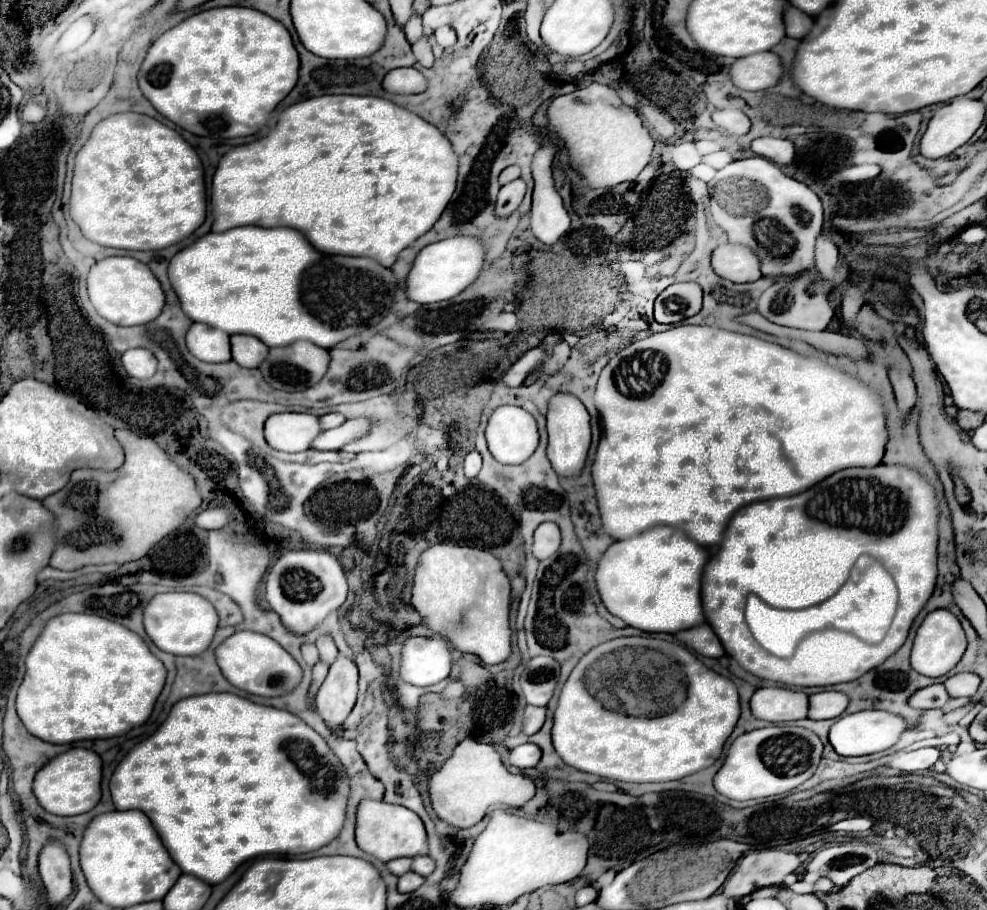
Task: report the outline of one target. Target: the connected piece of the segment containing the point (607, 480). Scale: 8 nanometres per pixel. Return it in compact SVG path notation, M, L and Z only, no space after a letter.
M674 326L666 332L652 334L650 338L630 344L626 352L660 352L662 356L666 356L668 376L662 380L660 388L652 392L652 398L628 398L620 394L616 396L616 408L608 408L608 366L602 370L600 380L598 380L594 404L598 406L598 412L602 416L602 438L596 448L596 458L592 464L592 484L596 490L596 502L600 510L602 528L614 540L624 540L652 526L666 524L674 528L684 528L684 532L700 546L712 546L720 542L728 520L740 506L768 500L768 498L800 494L812 488L812 484L818 484L820 480L832 476L832 472L838 472L844 468L856 468L856 466L870 468L870 466L880 464L884 456L884 440L888 440L888 436L884 436L884 408L880 404L878 392L840 370L834 370L832 366L828 366L826 362L820 362L818 358L800 356L794 350L764 342L756 336L736 334L722 328L714 328L714 326Z

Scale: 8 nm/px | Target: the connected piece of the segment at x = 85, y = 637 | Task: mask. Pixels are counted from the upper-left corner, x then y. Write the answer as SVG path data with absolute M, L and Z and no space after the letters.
M60 614L46 622L26 656L24 682L18 688L16 710L28 732L44 742L72 744L78 740L114 738L142 726L152 714L154 702L166 680L164 664L148 650L144 640L92 614Z

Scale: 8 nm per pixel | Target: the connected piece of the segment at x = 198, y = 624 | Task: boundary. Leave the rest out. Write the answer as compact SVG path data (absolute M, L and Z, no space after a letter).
M164 592L156 594L148 606L144 608L144 630L150 636L150 640L164 652L170 652L174 656L196 656L202 654L216 632L218 626L218 614L214 606L190 592L178 592L178 594L188 594L188 596L174 596L174 592Z

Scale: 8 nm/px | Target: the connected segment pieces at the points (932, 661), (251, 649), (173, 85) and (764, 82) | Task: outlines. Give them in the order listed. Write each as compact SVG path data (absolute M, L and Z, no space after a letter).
M934 610L922 620L920 628L916 630L910 664L916 672L938 678L938 676L948 674L960 662L964 650L966 650L966 636L964 636L964 630L962 630L958 618L948 610Z
M236 632L230 638L226 638L216 650L214 650L216 662L224 674L224 678L248 692L248 694L258 694L258 696L282 696L292 692L296 684L300 684L302 670L296 660L272 638L256 632Z
M240 6L198 12L164 32L148 50L140 70L138 86L150 104L170 122L196 136L236 138L248 136L248 128L266 122L280 100L288 96L298 80L298 52L288 30L264 12Z
M774 52L744 56L730 66L730 80L740 90L766 90L782 76L780 58Z

